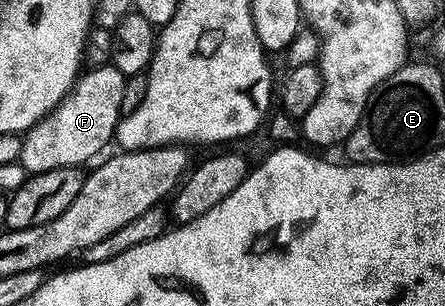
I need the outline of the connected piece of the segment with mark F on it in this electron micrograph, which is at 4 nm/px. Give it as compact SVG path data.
M110 65L84 70L72 83L67 95L48 112L44 119L34 123L22 136L23 144L19 150L18 162L23 163L27 173L40 175L62 167L79 167L84 165L83 163L89 162L94 155L102 156L104 154L104 152L102 153L103 146L114 140L115 131L119 128L119 120L122 116L121 97L124 78L116 67Z

